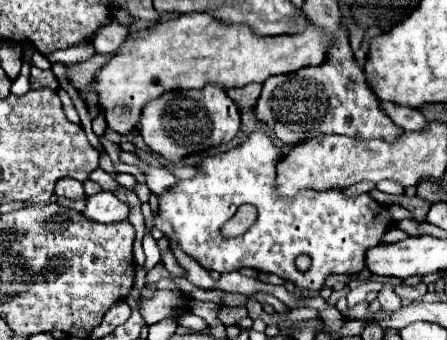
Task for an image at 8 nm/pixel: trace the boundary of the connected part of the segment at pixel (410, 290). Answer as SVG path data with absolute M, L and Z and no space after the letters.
M395 284L393 290L397 290L399 298L409 298L409 300L421 300L423 294L427 292L425 284L417 284L417 286L405 286L405 284Z

